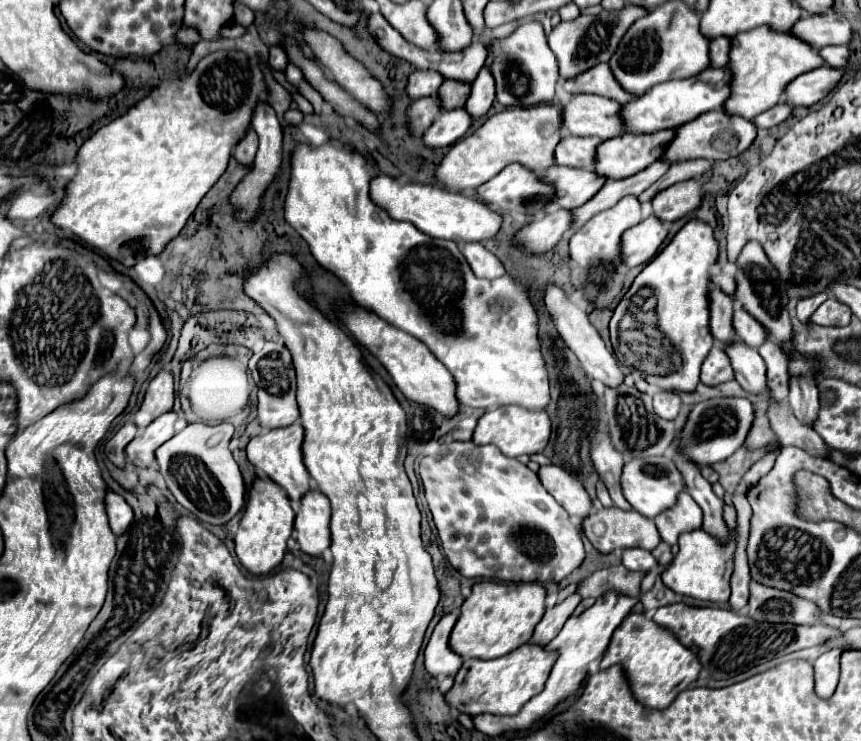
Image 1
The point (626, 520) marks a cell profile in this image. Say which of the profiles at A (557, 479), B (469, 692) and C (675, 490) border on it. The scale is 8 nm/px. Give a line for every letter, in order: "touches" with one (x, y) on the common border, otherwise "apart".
A: touches (586, 515)
B: apart
C: touches (642, 514)

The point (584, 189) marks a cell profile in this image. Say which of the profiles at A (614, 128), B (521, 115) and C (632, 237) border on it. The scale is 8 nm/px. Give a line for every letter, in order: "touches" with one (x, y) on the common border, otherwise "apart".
A: apart
B: touches (547, 168)
C: apart

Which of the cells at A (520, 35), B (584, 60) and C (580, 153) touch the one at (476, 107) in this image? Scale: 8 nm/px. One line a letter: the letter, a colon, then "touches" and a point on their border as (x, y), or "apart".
A: touches (494, 81)
B: apart
C: apart

